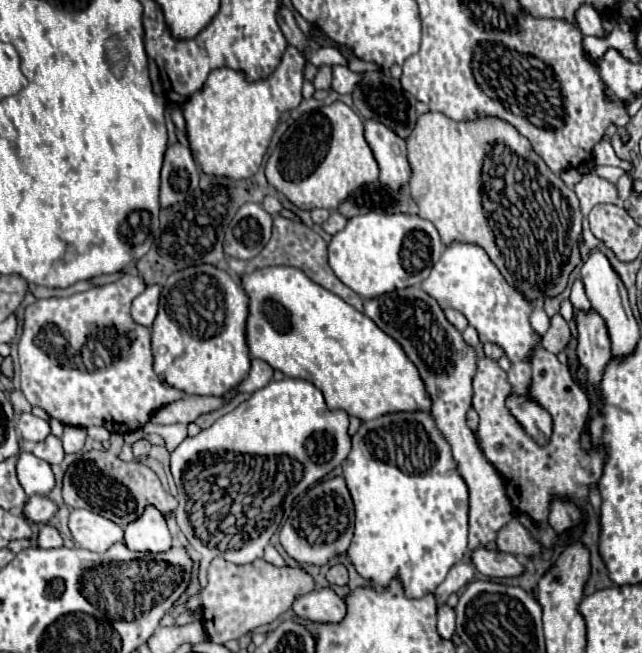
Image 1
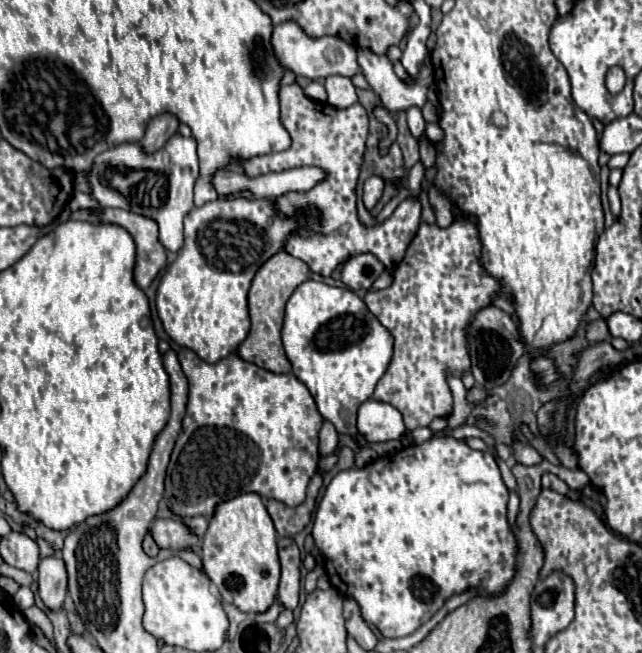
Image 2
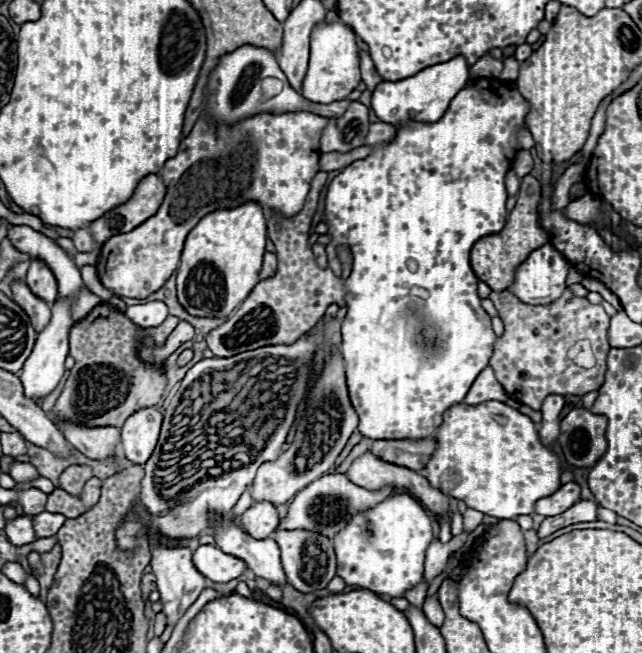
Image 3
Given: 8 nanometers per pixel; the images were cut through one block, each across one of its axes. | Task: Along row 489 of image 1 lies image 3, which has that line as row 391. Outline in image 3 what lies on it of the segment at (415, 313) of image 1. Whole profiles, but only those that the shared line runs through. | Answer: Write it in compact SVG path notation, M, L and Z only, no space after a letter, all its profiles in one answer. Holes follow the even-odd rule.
M484 368L478 374L478 378L474 380L474 384L470 386L470 390L464 398L466 404L480 404L480 402L486 402L486 400L500 400L500 402L508 400L508 394L504 392L504 388L494 378L492 368Z

